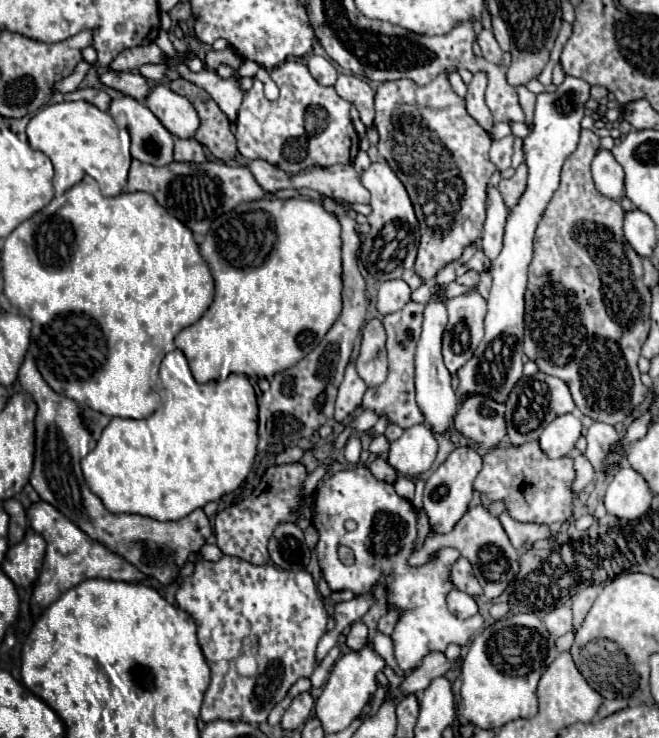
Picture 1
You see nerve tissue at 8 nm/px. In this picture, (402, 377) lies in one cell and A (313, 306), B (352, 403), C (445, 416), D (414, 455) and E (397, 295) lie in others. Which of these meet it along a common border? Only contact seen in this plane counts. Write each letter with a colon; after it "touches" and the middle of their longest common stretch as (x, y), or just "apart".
A: apart
B: touches (361, 398)
C: touches (414, 367)
D: touches (413, 425)
E: touches (398, 309)

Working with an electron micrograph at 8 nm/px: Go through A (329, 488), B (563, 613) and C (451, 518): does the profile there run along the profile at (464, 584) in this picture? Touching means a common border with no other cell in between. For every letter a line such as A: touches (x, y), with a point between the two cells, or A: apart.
A: touches (449, 572)
B: apart
C: apart

